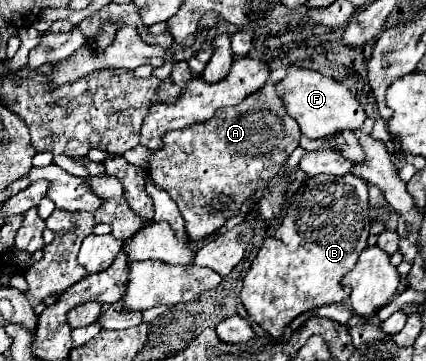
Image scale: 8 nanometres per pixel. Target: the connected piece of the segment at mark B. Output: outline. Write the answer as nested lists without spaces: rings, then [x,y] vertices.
[[[353,174],[311,176],[291,196],[289,204],[291,206],[287,208],[287,214],[277,228],[277,236],[265,238],[255,260],[251,262],[251,268],[243,278],[243,288],[241,288],[241,302],[247,314],[271,338],[281,338],[285,326],[303,312],[317,310],[325,304],[339,304],[351,294],[351,288],[343,286],[341,278],[355,266],[357,256],[367,246],[367,236],[369,236],[367,182],[363,182]]]

